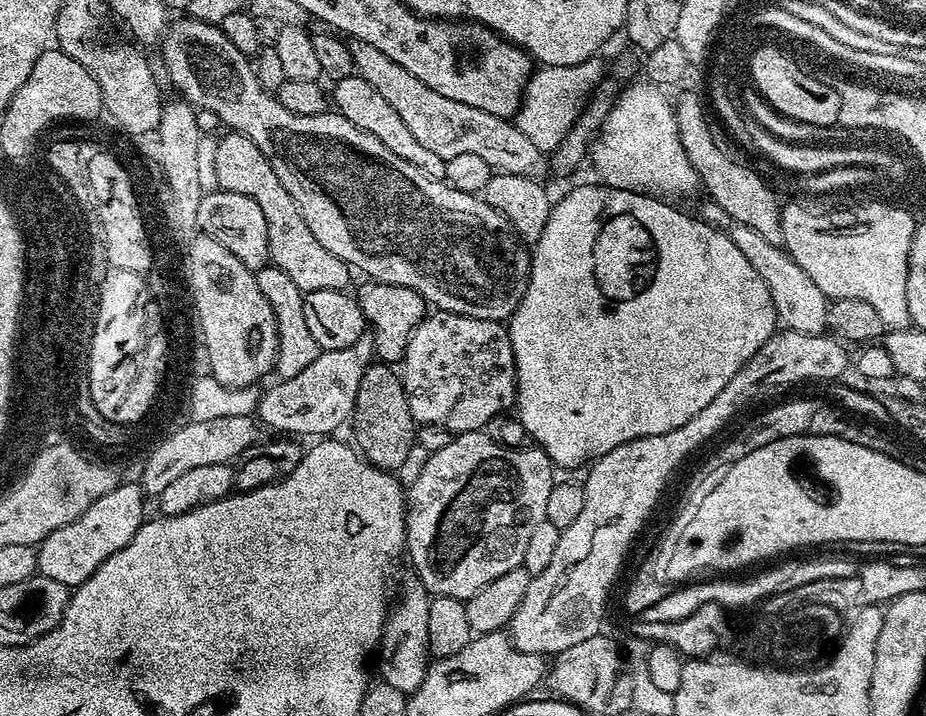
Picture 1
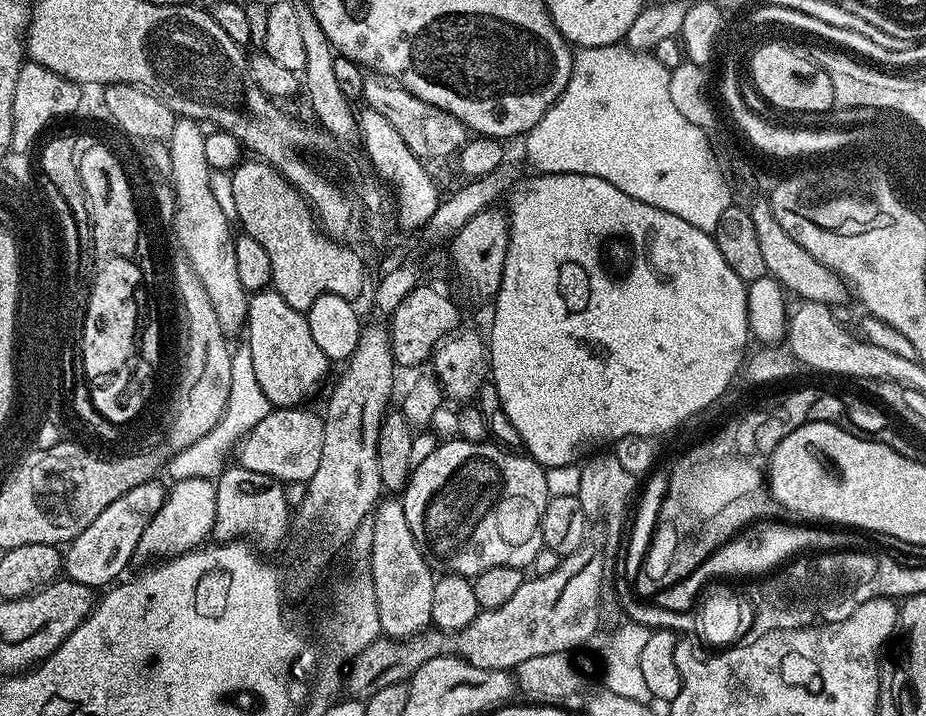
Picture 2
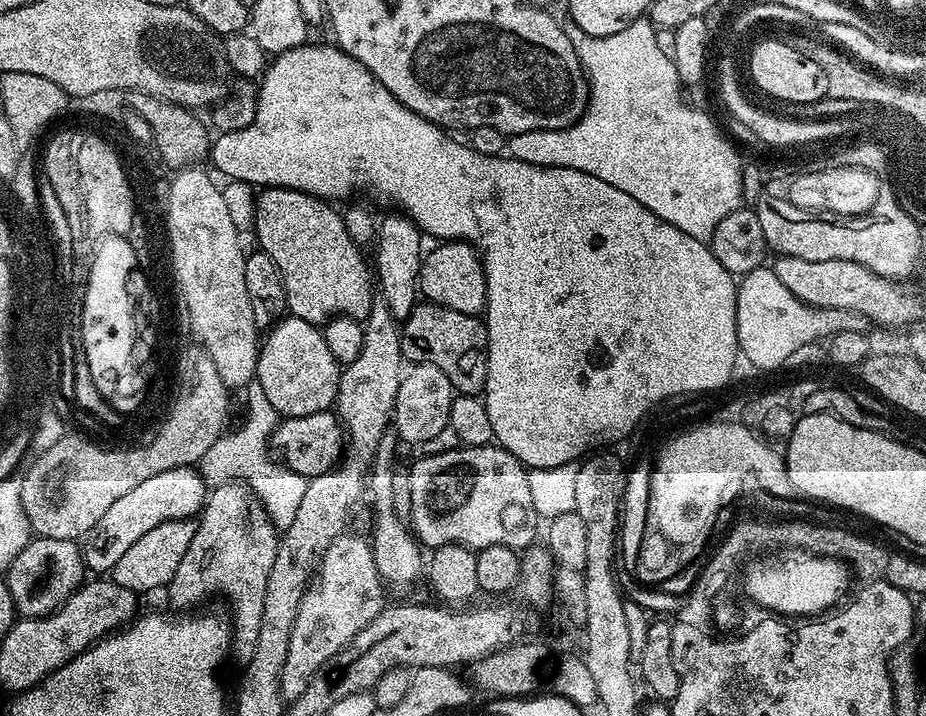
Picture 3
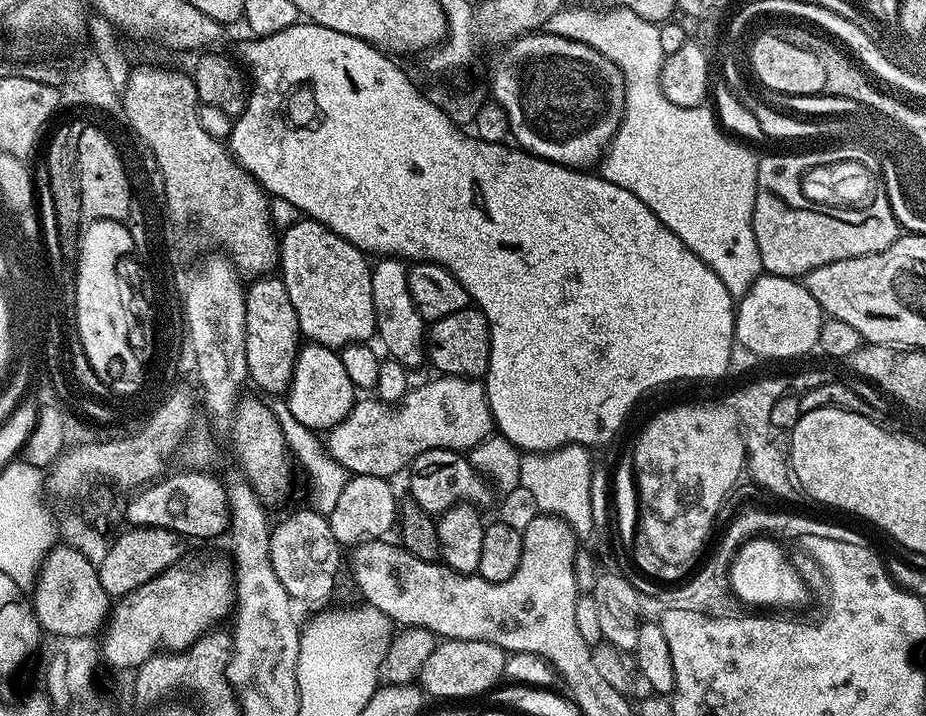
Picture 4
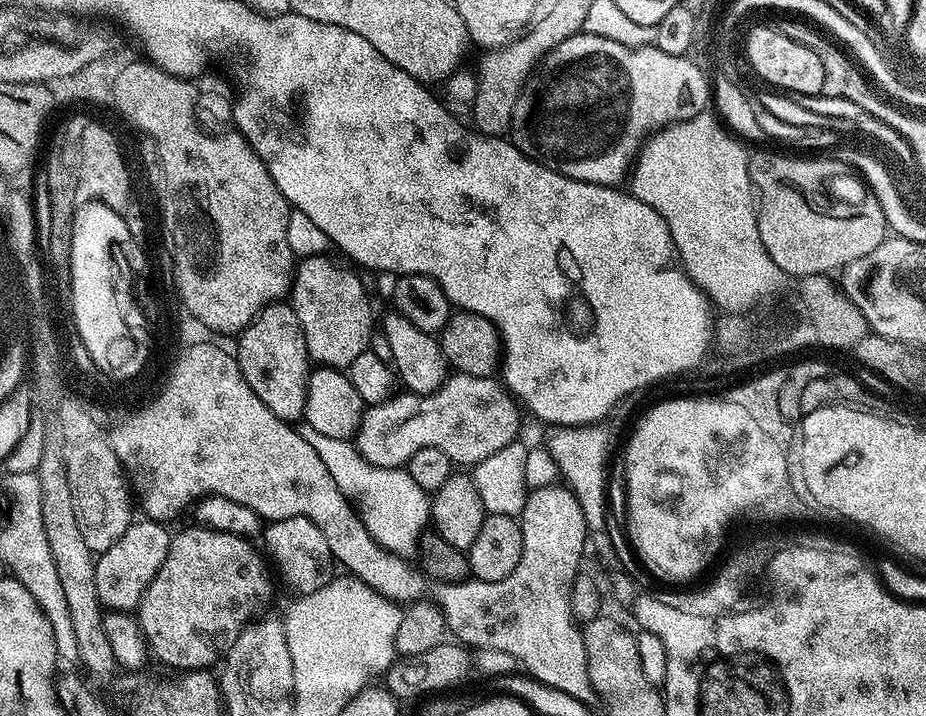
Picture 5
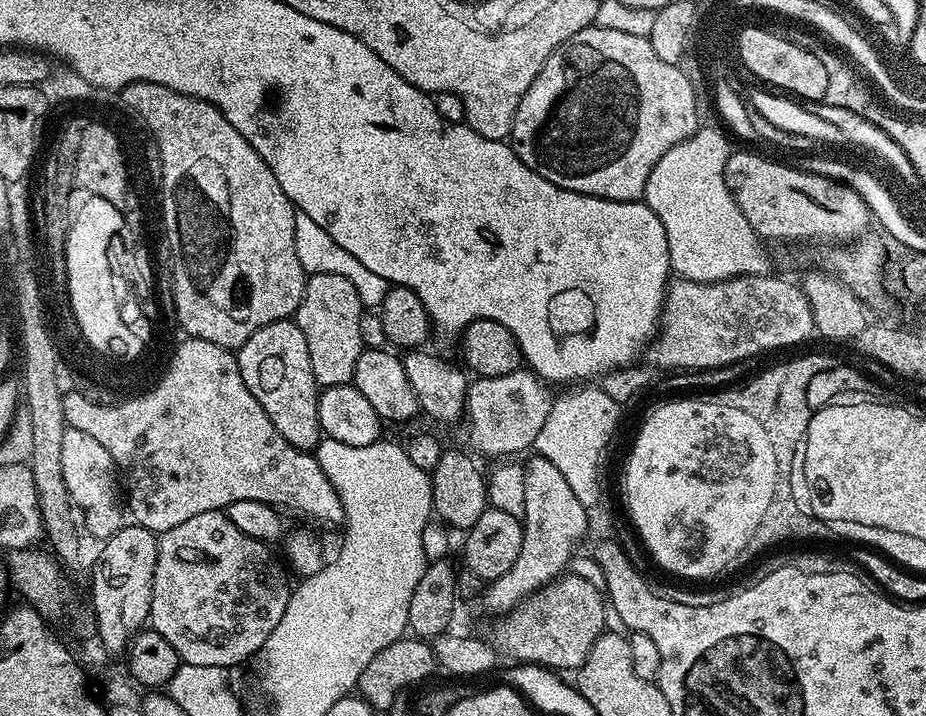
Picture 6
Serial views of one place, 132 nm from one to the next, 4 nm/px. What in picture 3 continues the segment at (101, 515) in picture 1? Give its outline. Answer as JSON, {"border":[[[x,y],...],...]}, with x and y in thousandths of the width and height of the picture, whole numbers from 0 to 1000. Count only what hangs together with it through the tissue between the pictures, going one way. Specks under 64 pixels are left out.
{"border":[[[211,652],[179,656],[179,662],[166,662],[159,673],[145,679],[133,696],[127,696],[110,723],[95,743],[89,760],[91,791],[99,802],[120,800],[121,792],[166,735],[175,735],[175,729],[201,726],[211,722],[220,708],[221,697],[227,686],[226,677]]]}

